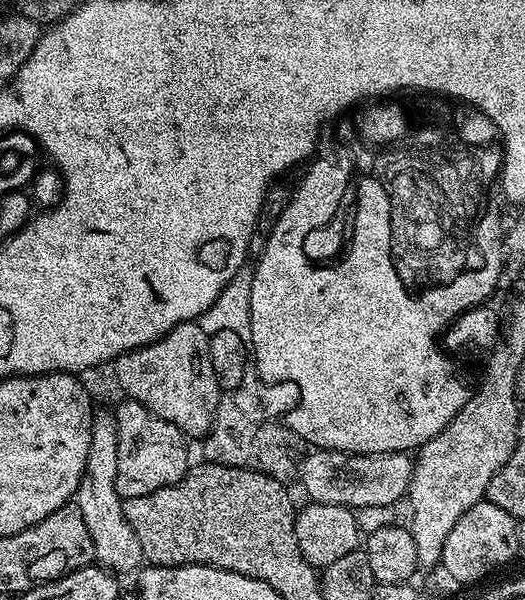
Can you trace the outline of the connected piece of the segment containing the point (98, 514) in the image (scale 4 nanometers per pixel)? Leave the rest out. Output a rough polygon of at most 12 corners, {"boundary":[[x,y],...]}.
{"boundary":[[93,413],[89,459],[73,504],[95,561],[116,574],[144,564],[115,489],[117,427]]}

